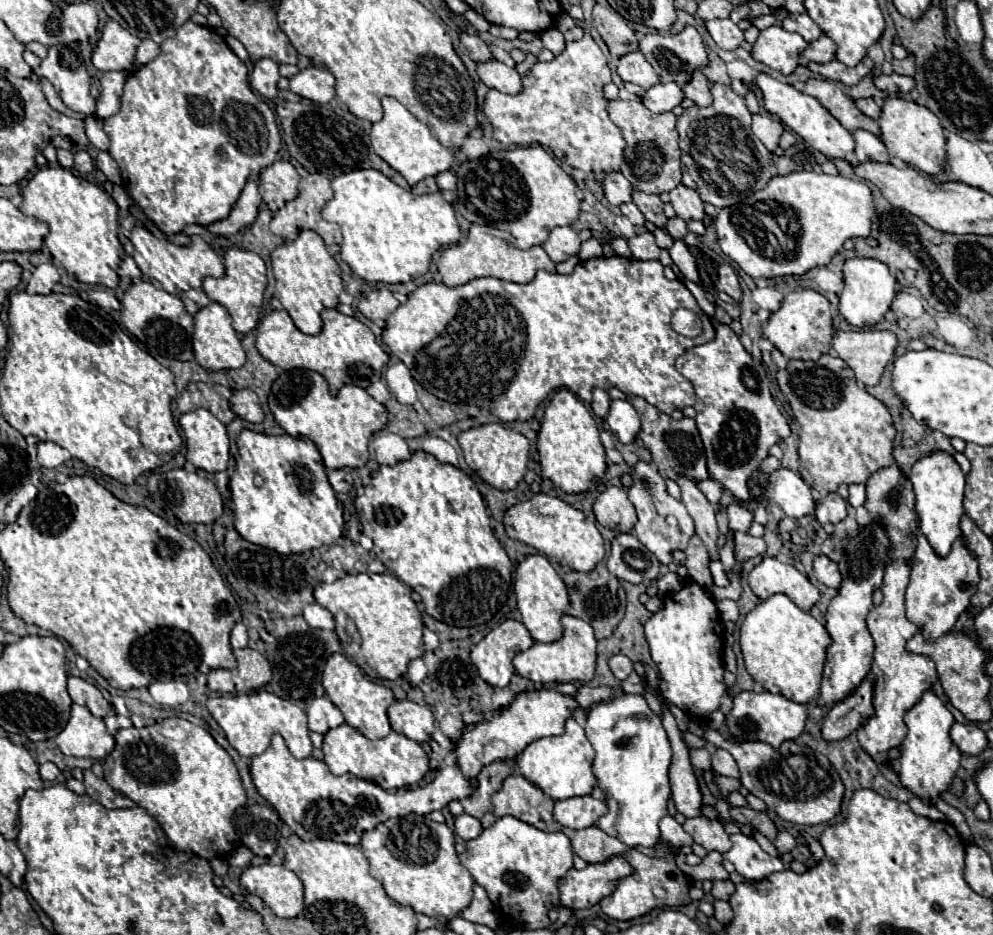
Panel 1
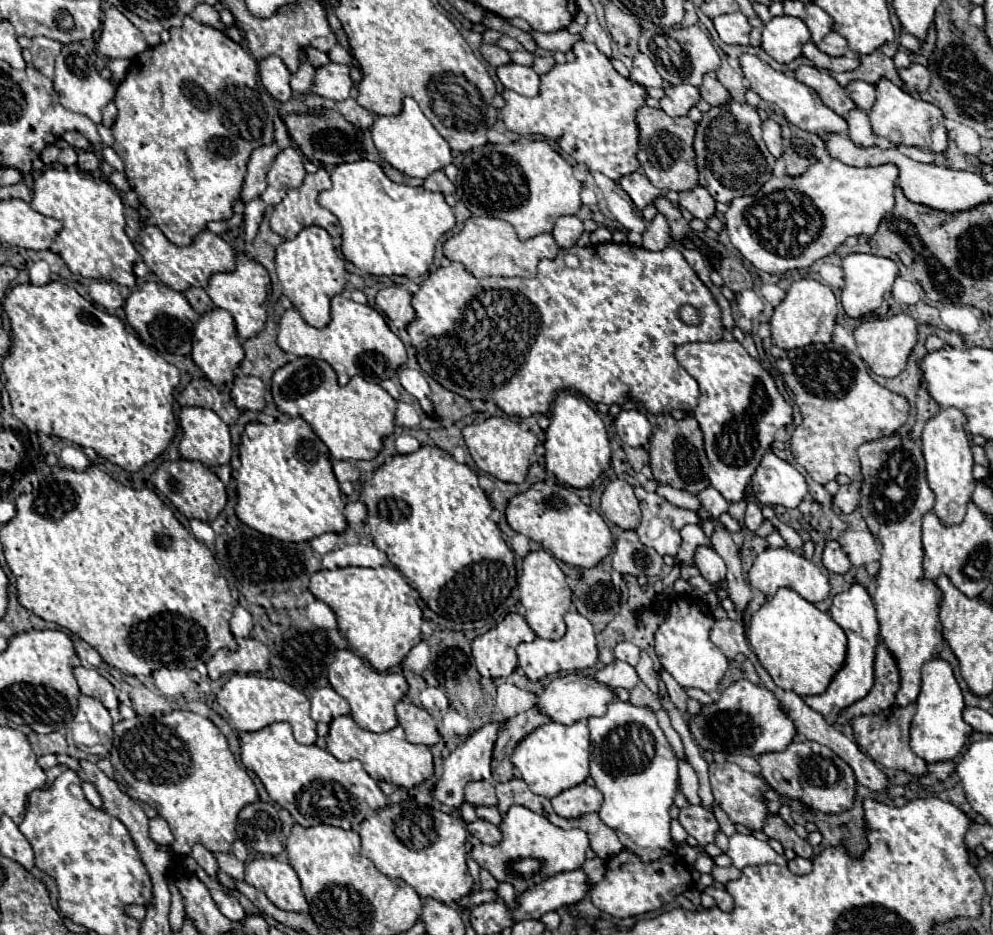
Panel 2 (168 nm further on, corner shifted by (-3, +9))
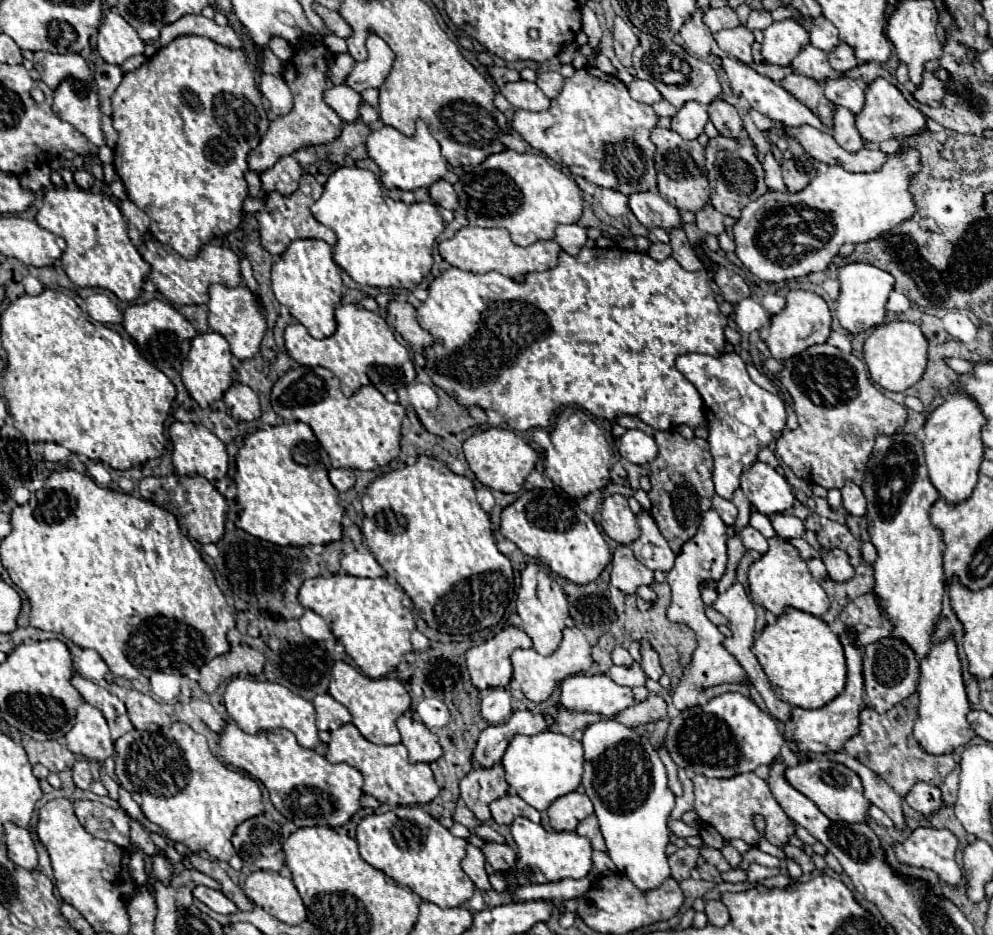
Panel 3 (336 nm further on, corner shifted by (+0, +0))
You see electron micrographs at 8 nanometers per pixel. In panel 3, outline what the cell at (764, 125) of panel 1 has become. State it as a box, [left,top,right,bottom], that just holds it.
[764,154,786,192]

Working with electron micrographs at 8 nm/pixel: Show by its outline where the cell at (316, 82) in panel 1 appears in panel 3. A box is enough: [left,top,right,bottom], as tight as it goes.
[346,36,394,92]

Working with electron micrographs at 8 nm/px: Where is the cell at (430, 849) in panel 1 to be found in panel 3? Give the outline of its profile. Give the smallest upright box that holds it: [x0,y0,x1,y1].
[356,806,474,908]

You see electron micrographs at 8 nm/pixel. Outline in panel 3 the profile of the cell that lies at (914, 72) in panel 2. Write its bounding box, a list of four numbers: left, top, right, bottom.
[914,72,946,108]

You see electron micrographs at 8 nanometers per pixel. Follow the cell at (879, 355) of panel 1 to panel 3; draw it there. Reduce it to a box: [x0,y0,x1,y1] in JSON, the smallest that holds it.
[864,322,928,392]

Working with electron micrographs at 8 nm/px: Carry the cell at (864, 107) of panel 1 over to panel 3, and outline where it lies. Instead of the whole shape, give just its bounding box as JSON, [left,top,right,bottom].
[824,76,864,114]

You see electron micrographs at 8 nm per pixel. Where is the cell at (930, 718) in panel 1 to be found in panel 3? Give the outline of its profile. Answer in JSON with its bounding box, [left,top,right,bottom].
[914,636,976,754]

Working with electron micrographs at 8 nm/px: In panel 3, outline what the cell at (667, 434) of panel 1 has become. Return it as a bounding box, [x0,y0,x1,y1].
[614,416,716,554]

